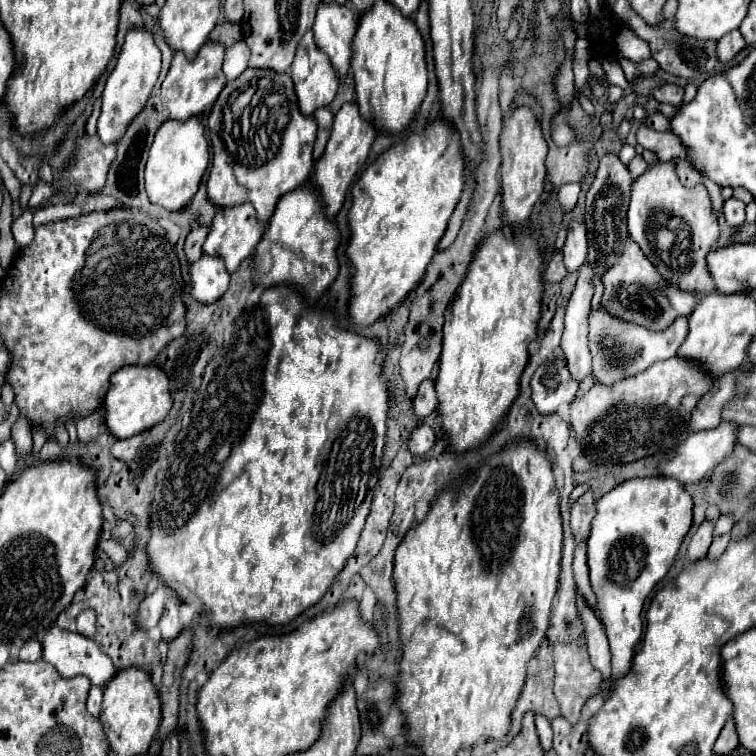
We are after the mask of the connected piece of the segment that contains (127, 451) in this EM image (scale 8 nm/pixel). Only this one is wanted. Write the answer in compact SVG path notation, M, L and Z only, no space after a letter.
M137 434L133 438L127 438L127 440L115 440L115 444L111 446L111 454L117 458L117 460L123 460L123 462L129 462L135 458L137 454L137 448L141 446L143 442L143 436Z

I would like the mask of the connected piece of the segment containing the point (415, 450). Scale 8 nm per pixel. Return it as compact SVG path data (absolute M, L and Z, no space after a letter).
M421 424L421 426L417 426L417 428L411 432L409 450L411 450L413 456L423 456L423 454L427 454L427 452L433 448L435 442L437 442L437 438L435 438L433 428L427 426L427 424Z

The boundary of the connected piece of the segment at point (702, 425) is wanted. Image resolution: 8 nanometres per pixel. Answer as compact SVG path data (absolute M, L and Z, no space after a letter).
M737 372L723 374L717 378L713 388L697 402L693 414L691 414L691 430L709 430L719 426L721 422L721 408L733 398L735 394L735 376Z

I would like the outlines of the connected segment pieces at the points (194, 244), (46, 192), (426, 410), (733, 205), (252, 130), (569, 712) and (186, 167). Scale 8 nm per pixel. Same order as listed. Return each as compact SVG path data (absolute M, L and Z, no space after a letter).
M197 226L189 232L187 240L185 240L185 254L187 254L187 260L189 264L197 262L201 256L203 256L203 240L207 238L209 234L209 228L207 226Z
M37 182L37 186L33 188L33 196L29 200L29 206L35 208L35 206L41 206L43 202L51 200L53 198L53 186L51 184L45 184L45 182Z
M425 380L419 386L419 392L413 400L413 410L417 418L427 418L435 412L437 408L437 392L435 392L435 382L433 380Z
M729 198L723 206L723 216L731 228L739 228L745 222L745 202Z
M247 68L239 78L225 84L211 108L207 126L213 150L207 196L215 206L229 208L251 202L259 222L267 224L277 200L307 184L313 170L317 124L299 112L289 74Z
M555 644L555 696L563 716L575 724L587 698L599 692L601 672L589 662L585 646Z
M189 118L185 122L167 120L155 134L153 146L149 150L149 160L145 166L145 188L149 200L171 212L183 210L199 190L199 182L209 164L209 150L205 140L205 128L199 118Z

